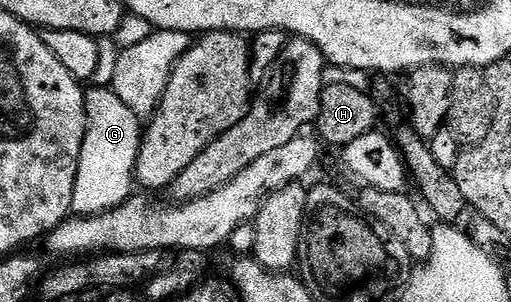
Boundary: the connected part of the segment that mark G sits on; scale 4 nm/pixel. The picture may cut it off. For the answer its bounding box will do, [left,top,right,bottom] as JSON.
[71,87,145,216]

